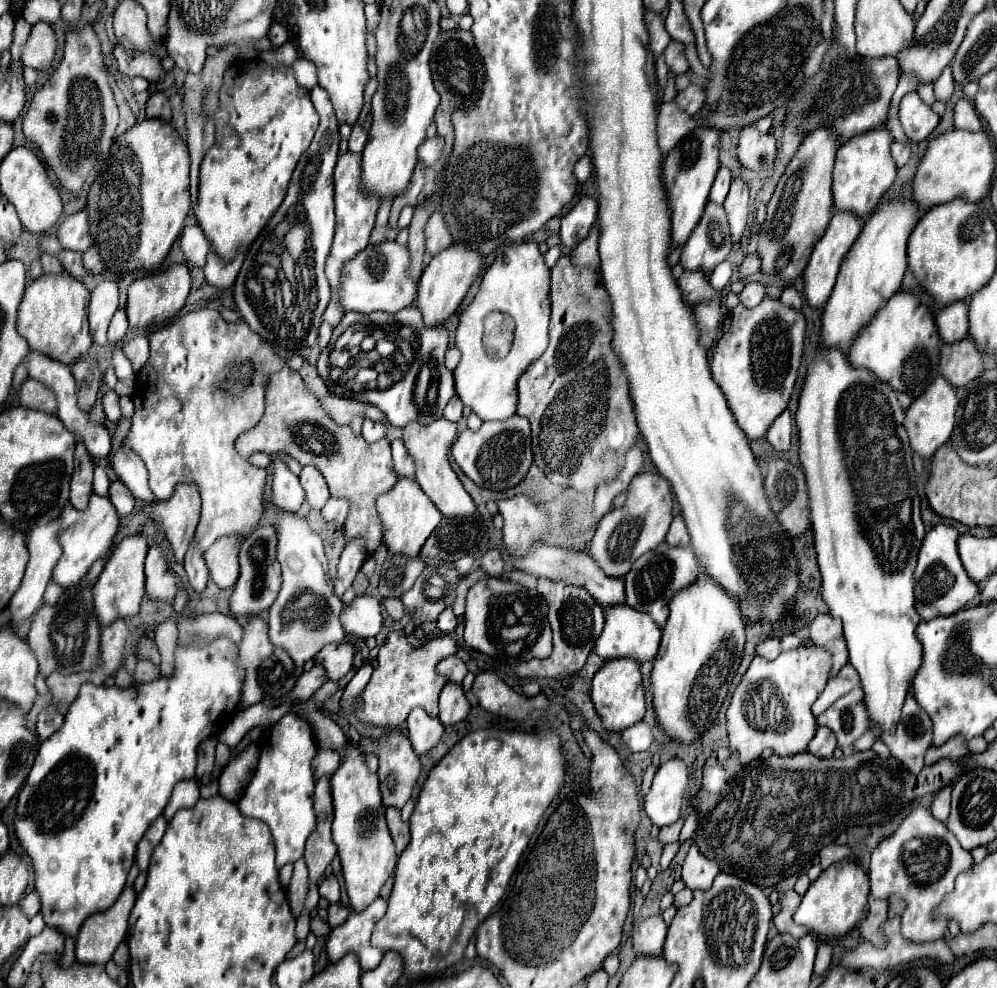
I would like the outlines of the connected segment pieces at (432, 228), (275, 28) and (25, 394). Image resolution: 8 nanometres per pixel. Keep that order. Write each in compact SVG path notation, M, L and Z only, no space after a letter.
M436 210L430 216L424 236L426 236L426 250L430 254L438 254L440 250L444 250L444 248L448 248L452 244L452 236L448 232L448 224L446 224L444 214L440 210Z
M272 24L268 38L270 38L270 42L274 44L274 48L280 48L280 46L286 42L288 32L286 32L286 28L284 28L284 26L280 26L280 24Z
M28 378L26 382L22 382L16 396L18 396L20 406L36 408L36 410L42 410L42 412L48 412L48 414L56 412L56 400L54 400L52 390L46 388L44 384L40 384L38 380Z

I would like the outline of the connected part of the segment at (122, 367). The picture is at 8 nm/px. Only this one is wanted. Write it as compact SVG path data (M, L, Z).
M114 350L114 352L112 352L112 358L110 358L110 366L114 368L114 372L116 372L118 380L130 380L130 378L134 376L130 360L128 360L128 358L126 358L126 356L124 356L120 350Z

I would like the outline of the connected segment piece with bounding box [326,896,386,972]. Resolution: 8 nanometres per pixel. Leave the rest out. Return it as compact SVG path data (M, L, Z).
M378 896L366 912L362 912L362 914L352 912L350 918L342 926L334 928L326 942L326 952L328 952L330 962L336 962L336 960L340 960L340 956L354 952L358 956L364 972L376 968L376 964L380 964L384 952L380 948L372 948L370 934L372 934L376 920L380 920L384 916L384 912L386 912L386 900Z

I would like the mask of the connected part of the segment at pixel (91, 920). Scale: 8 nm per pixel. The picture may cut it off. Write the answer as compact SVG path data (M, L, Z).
M126 886L116 904L104 912L96 912L84 920L76 936L76 960L80 964L106 964L110 962L118 944L126 938L128 914L134 906L136 892Z

